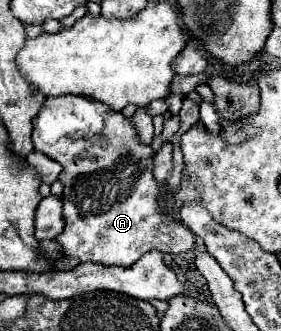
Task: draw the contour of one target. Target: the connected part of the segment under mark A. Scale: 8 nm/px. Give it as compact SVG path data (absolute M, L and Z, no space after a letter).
M50 96L34 118L32 142L36 152L46 154L62 166L58 180L64 186L62 202L66 226L54 240L62 246L64 256L78 258L80 262L128 268L150 250L158 250L162 254L182 254L194 246L194 234L182 222L160 210L160 186L152 176L154 150L152 146L140 142L138 130L122 112L86 96Z

